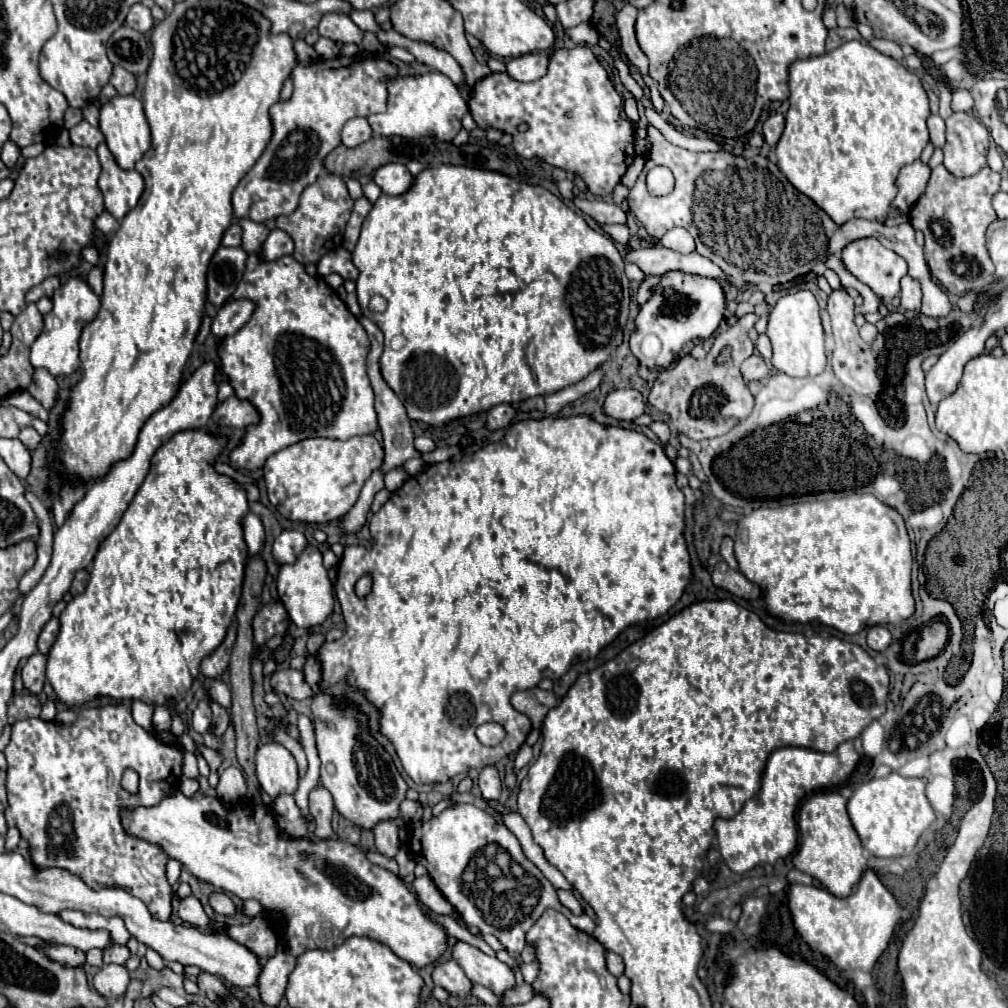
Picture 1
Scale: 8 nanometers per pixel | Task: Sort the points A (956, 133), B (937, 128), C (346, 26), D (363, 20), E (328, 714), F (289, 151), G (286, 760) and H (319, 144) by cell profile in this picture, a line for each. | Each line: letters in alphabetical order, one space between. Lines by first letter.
A
B
C
D
E
F H
G

